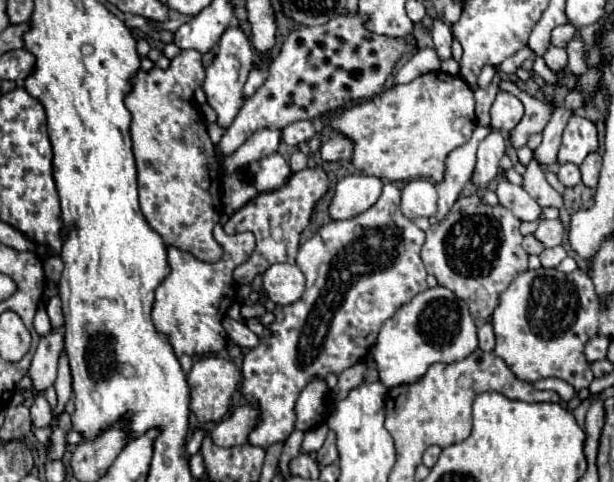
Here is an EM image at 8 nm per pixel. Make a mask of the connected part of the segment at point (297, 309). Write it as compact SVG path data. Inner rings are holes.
M386 181L380 199L364 213L344 219L330 221L322 225L312 239L308 239L296 257L296 265L306 277L306 291L302 299L288 307L276 305L274 323L268 325L272 337L260 339L256 349L250 349L244 355L242 363L242 395L248 401L258 401L262 409L262 423L250 433L248 441L252 445L268 447L278 441L286 441L294 431L294 403L306 383L318 375L326 377L328 373L342 373L354 363L362 361L370 351L376 335L386 319L394 315L398 307L408 303L414 295L422 293L426 285L426 269L420 259L420 249L424 245L424 231L420 231L414 221L406 219L400 213L400 189L396 183Z

